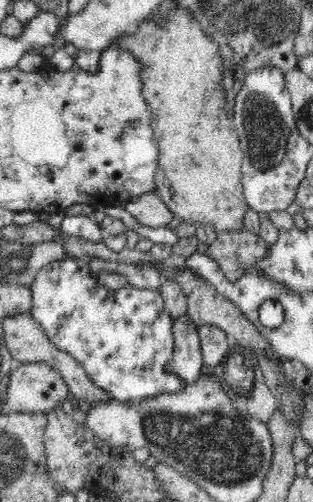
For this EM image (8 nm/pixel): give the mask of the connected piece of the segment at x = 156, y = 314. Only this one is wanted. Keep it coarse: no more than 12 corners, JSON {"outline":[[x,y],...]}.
{"outline":[[45,265],[29,315],[128,403],[188,394],[159,290]]}

